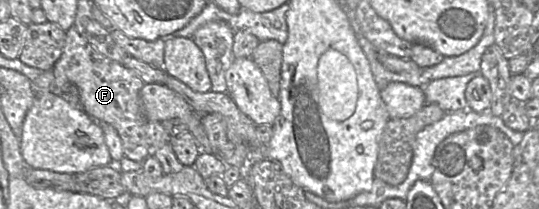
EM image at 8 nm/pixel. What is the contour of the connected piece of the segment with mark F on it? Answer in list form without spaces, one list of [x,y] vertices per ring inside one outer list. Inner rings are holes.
[[[73,25],[65,32],[65,44],[52,69],[55,86],[73,83],[79,90],[80,107],[97,122],[105,122],[119,134],[124,156],[143,163],[150,155],[146,140],[147,118],[141,104],[143,80],[131,69],[100,54]]]

